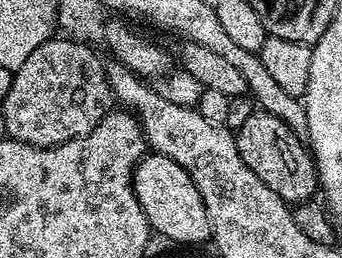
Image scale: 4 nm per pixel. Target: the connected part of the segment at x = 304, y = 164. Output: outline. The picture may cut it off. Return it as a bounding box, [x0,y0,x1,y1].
[235,110,318,206]

